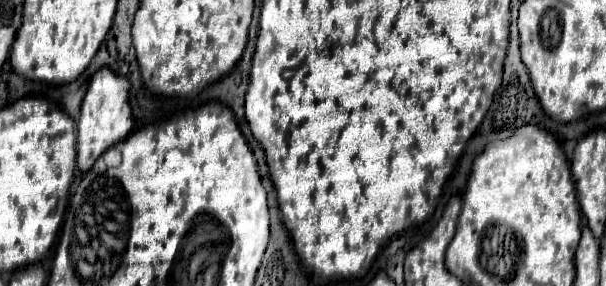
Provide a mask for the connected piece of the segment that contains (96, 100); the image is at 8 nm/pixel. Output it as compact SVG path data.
M109 69L95 73L83 99L81 117L77 123L77 167L81 173L87 173L101 153L105 153L111 145L123 141L131 133L133 117L129 107L129 87L129 79L119 77Z

